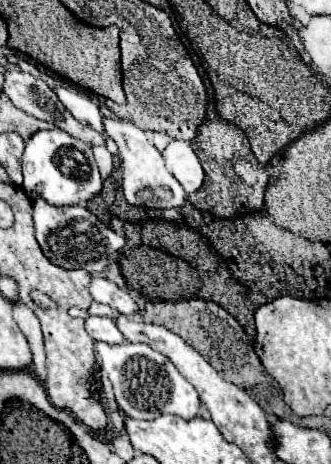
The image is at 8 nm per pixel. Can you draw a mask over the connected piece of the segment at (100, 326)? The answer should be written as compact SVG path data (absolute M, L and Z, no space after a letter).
M90 316L86 320L86 332L96 342L106 342L106 344L122 344L124 342L122 332L116 328L116 322L112 318Z

